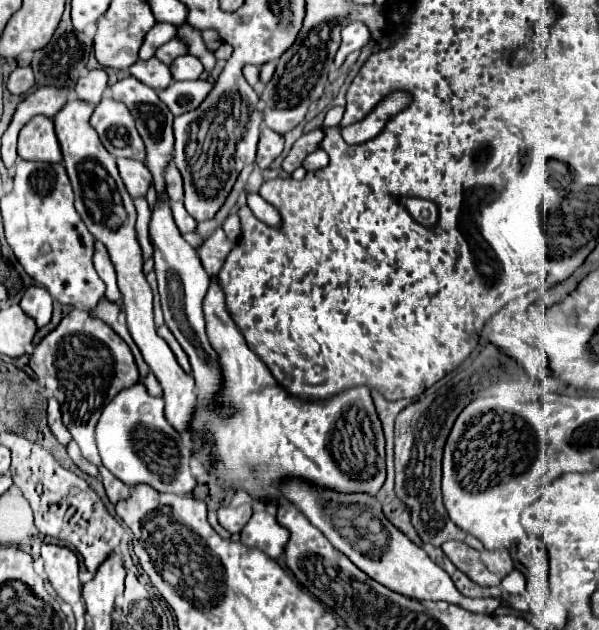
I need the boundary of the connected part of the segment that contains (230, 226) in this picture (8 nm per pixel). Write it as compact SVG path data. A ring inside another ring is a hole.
M236 213L228 215L228 219L224 221L222 229L224 229L224 233L228 235L228 239L236 241L236 239L238 239L238 235L240 235L240 221L238 221L238 215L236 215Z

